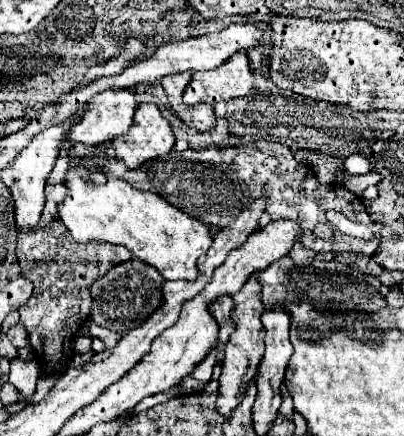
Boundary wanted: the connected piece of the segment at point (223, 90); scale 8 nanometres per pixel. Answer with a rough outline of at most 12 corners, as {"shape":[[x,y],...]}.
{"shape":[[244,51],[218,69],[194,73],[184,105],[214,105],[252,91]]}

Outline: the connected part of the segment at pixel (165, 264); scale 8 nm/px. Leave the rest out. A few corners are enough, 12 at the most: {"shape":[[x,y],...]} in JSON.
{"shape":[[70,163],[58,215],[74,241],[128,247],[194,281],[210,229],[162,197]]}

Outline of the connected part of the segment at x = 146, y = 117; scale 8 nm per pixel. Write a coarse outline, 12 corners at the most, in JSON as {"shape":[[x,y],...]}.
{"shape":[[140,103],[116,159],[138,169],[168,155],[172,127],[154,103]]}

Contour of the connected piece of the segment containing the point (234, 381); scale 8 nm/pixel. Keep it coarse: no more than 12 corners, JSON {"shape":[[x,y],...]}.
{"shape":[[256,277],[234,295],[216,411],[242,403],[264,355]]}

